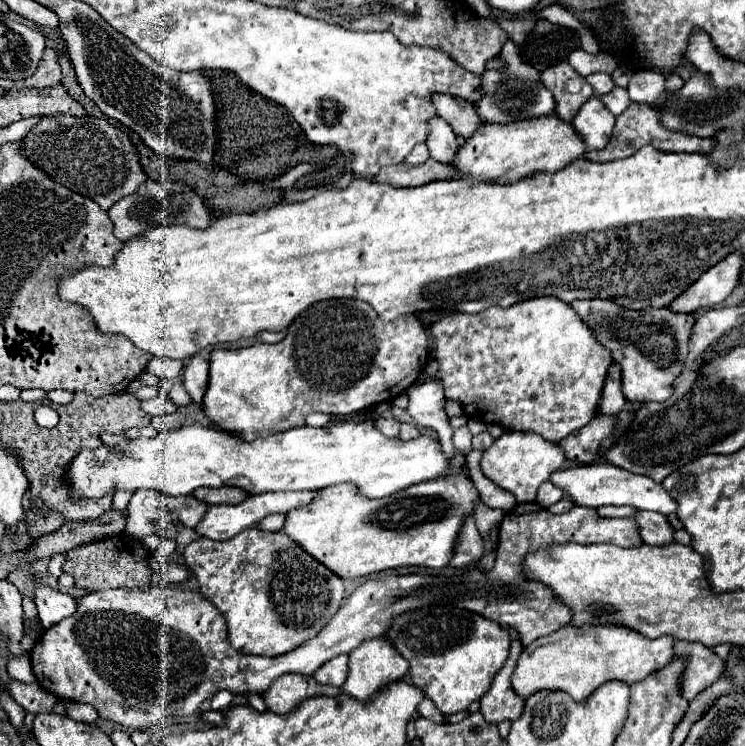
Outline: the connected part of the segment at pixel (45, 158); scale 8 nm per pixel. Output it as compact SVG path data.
M43 117L23 137L23 151L51 179L97 201L105 211L147 179L127 133L97 117Z

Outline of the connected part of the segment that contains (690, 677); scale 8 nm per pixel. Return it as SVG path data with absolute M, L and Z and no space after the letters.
M675 641L675 657L685 657L687 661L679 681L681 685L679 691L687 701L693 701L703 689L715 683L725 671L725 661L717 657L711 649L703 647L701 643Z

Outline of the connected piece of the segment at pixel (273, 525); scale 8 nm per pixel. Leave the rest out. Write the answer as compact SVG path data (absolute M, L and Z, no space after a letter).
M267 515L267 519L263 519L263 523L257 523L255 527L263 531L279 531L283 527L283 521L285 515Z

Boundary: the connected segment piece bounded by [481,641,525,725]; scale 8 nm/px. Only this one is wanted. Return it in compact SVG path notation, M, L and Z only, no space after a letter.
M513 641L511 643L511 653L509 653L509 659L507 663L503 665L503 669L495 675L493 679L493 685L491 689L487 691L487 695L481 697L481 713L485 717L487 723L501 723L501 721L515 721L521 717L523 713L523 705L525 705L525 699L521 699L509 679L511 679L511 673L515 669L515 663L517 663L517 657L519 653L523 651L523 645L521 641Z

